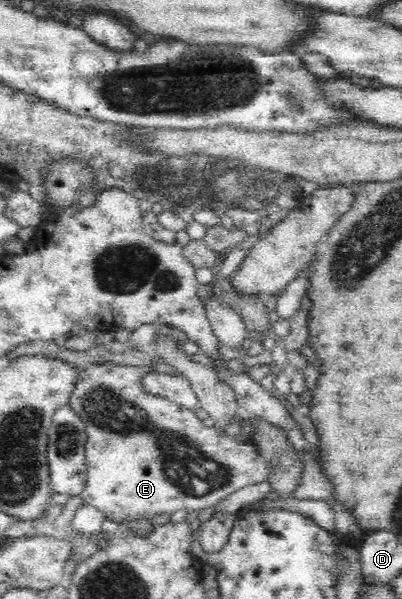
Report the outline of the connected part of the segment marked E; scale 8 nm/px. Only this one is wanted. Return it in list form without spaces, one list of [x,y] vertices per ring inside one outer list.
[[[97,364],[86,367],[79,371],[77,380],[72,390],[69,405],[76,412],[76,415],[85,423],[85,432],[87,433],[87,443],[85,446],[85,463],[87,468],[87,483],[84,490],[81,491],[81,497],[84,504],[92,505],[99,511],[102,511],[106,520],[114,522],[138,521],[138,519],[152,519],[160,514],[174,514],[176,511],[185,510],[186,512],[201,511],[212,508],[228,495],[238,491],[246,486],[258,484],[268,479],[268,464],[262,459],[258,447],[255,445],[247,445],[240,438],[230,437],[226,433],[215,426],[207,427],[202,422],[202,415],[195,410],[189,410],[181,405],[166,399],[164,396],[157,396],[148,392],[144,386],[146,375],[153,372],[151,366],[141,365],[120,365],[116,364]]]

